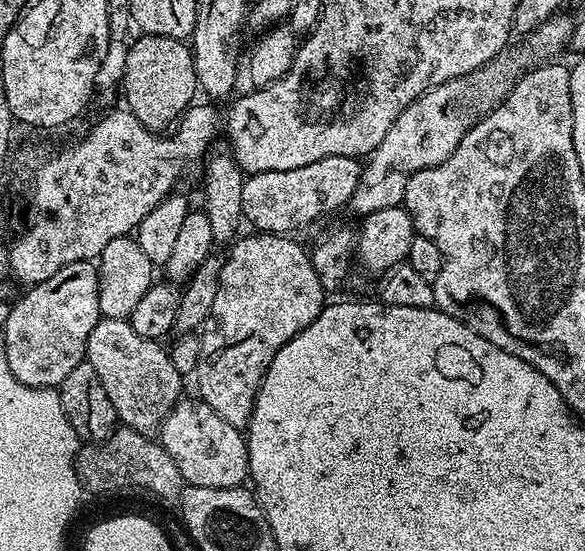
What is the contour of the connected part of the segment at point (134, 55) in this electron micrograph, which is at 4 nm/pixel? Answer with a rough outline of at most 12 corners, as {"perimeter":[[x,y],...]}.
{"perimeter":[[141,34],[123,54],[124,105],[165,132],[199,94],[193,51]]}

